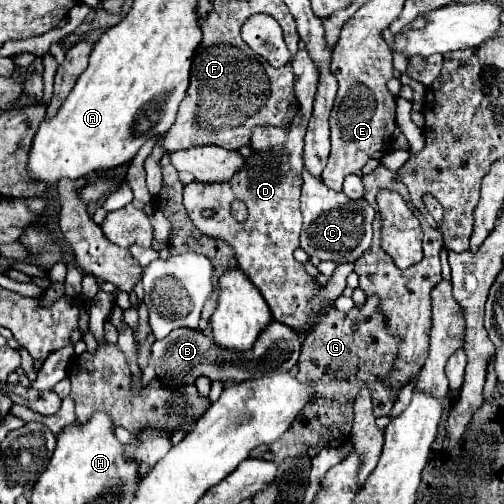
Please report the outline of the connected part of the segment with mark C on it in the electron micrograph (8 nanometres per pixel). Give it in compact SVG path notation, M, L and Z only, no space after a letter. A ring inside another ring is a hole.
M308 169L302 171L302 197L300 207L304 215L304 227L300 235L300 247L312 257L320 257L322 261L356 261L372 241L372 221L376 217L376 209L366 199L348 199L344 193L336 193L328 189L322 179L314 177Z

